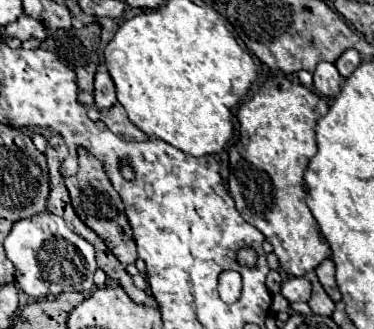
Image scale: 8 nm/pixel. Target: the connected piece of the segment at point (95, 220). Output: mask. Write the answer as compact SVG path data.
M78 149L78 159L80 159L80 171L74 177L64 179L64 183L66 183L68 191L70 191L72 207L76 209L78 217L94 233L98 233L104 239L104 243L108 245L108 249L116 255L116 259L122 265L134 263L138 259L138 249L136 249L136 241L134 241L134 235L132 235L132 227L130 227L126 211L124 211L122 197L116 193L116 189L108 181L106 173L104 173L104 167L102 167L102 161L98 161L86 149Z

